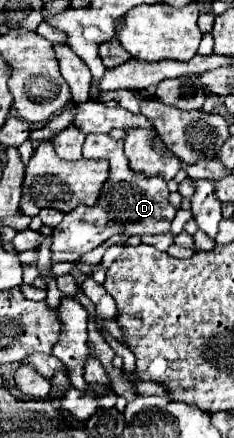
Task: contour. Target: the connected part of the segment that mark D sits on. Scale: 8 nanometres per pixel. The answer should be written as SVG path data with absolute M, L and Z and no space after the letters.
M88 134L84 142L84 158L108 158L112 166L112 178L106 180L102 196L96 206L78 206L54 230L52 252L78 252L86 254L106 242L114 234L142 236L142 234L166 234L176 216L174 206L168 202L168 188L160 176L144 178L128 170L128 158L124 154L124 142L114 140L108 134Z

